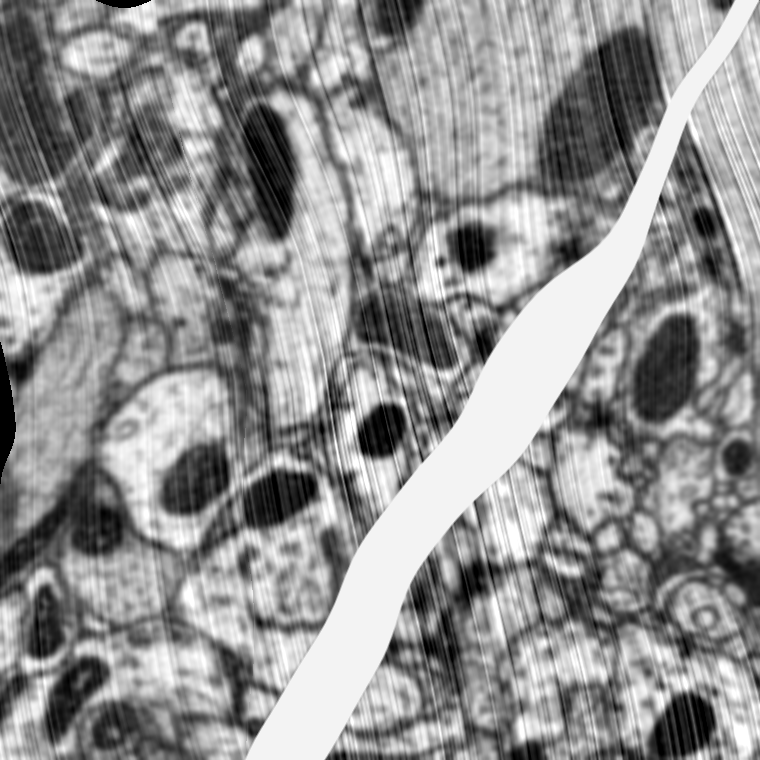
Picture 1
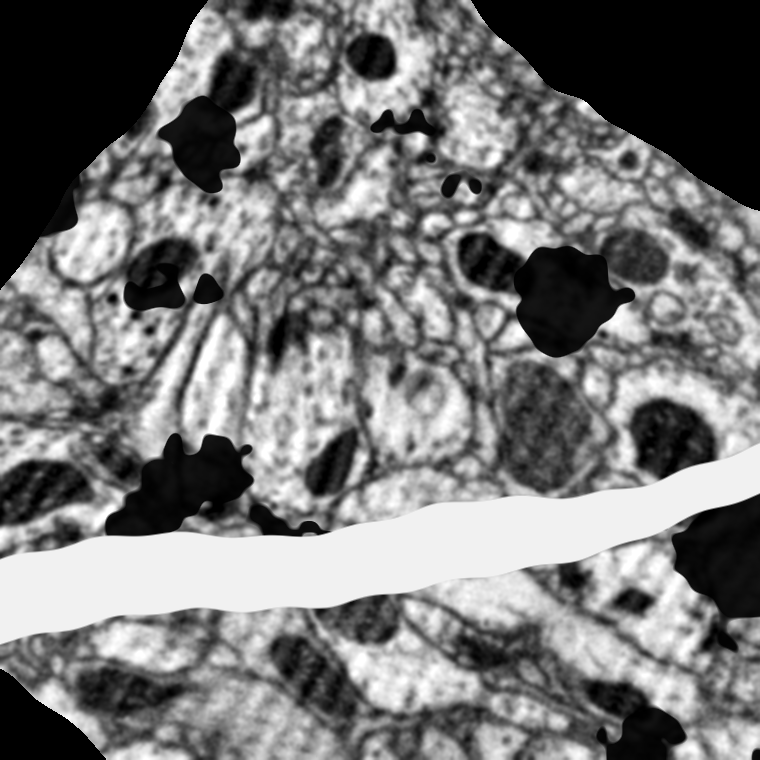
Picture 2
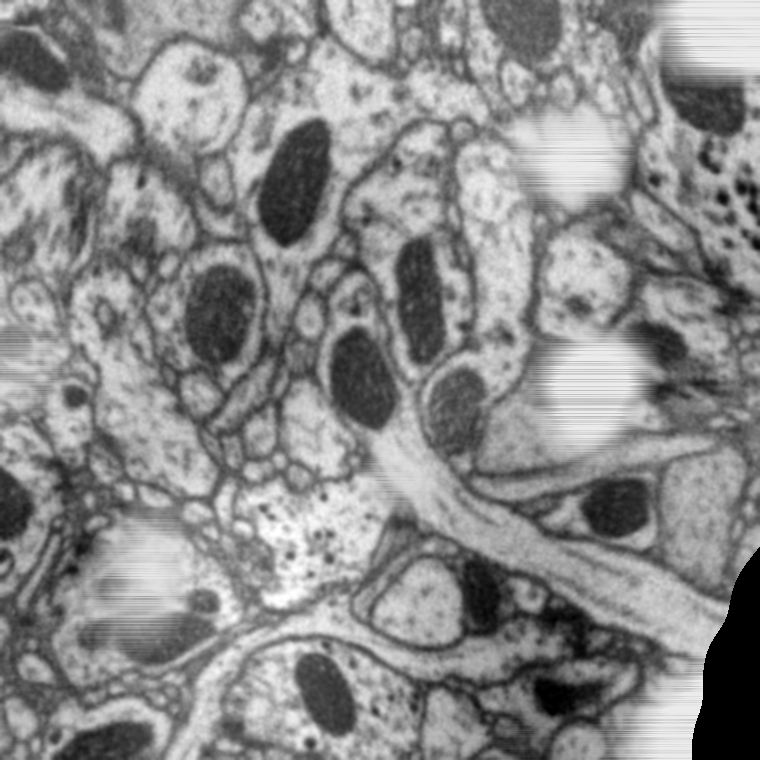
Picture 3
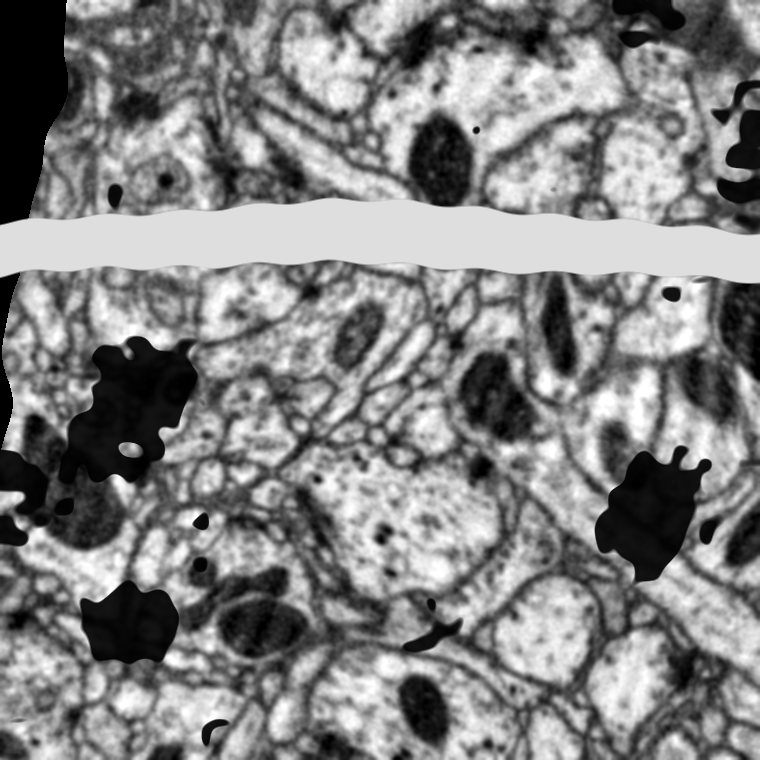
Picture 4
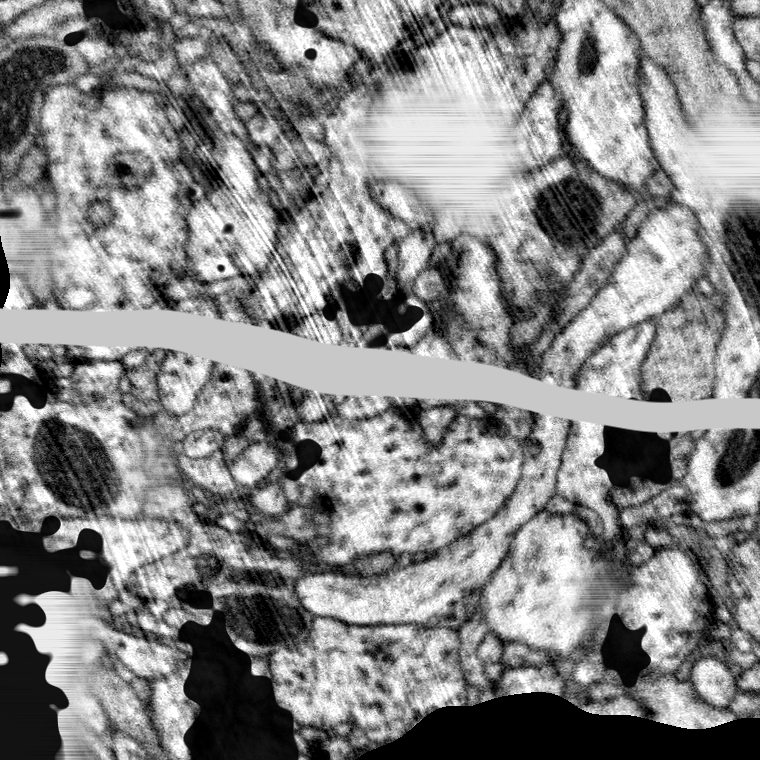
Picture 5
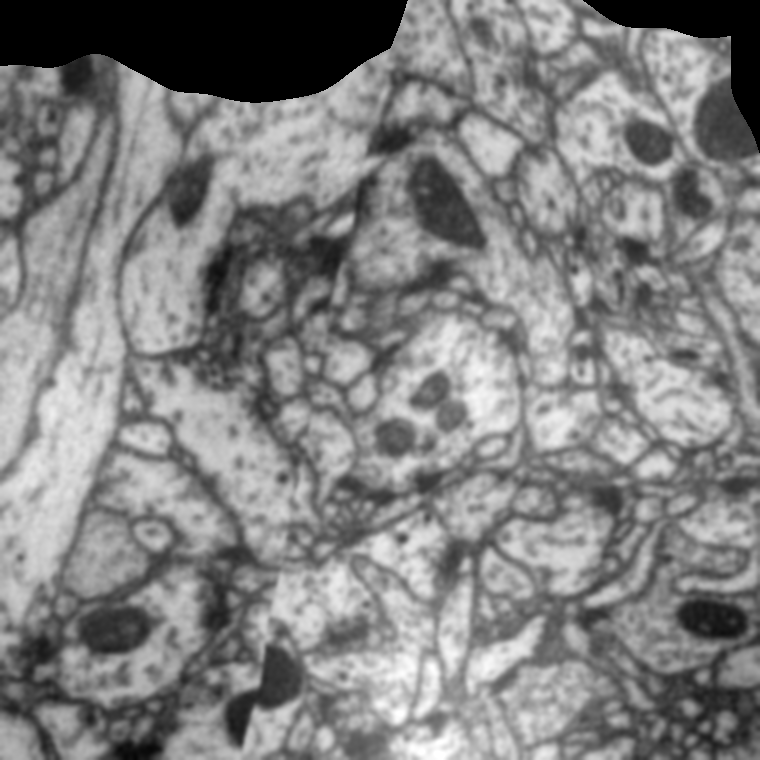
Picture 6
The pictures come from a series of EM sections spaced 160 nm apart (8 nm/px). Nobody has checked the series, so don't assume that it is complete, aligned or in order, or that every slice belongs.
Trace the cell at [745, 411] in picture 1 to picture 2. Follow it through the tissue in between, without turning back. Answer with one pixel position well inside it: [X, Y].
[687, 194]

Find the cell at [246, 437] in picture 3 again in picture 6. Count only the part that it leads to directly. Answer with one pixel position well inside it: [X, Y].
[329, 443]

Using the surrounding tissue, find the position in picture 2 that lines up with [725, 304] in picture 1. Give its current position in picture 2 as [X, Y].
[707, 253]

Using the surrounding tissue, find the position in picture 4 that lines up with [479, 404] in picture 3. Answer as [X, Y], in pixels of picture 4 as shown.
[644, 432]

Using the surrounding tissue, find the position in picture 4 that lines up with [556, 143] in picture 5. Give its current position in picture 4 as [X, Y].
[580, 161]

